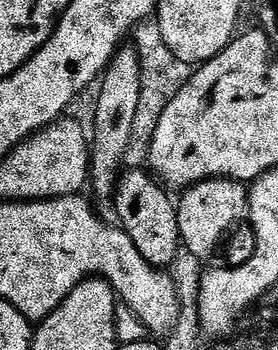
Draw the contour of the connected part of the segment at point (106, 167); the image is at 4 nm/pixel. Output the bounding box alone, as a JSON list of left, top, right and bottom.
[90,47,141,198]

